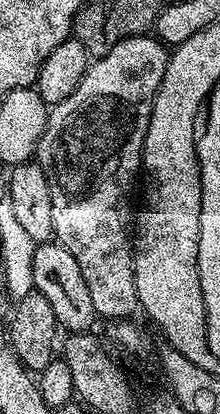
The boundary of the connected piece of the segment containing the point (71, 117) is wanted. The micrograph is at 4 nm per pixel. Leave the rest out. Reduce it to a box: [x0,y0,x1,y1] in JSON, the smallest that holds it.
[37,34,168,322]

